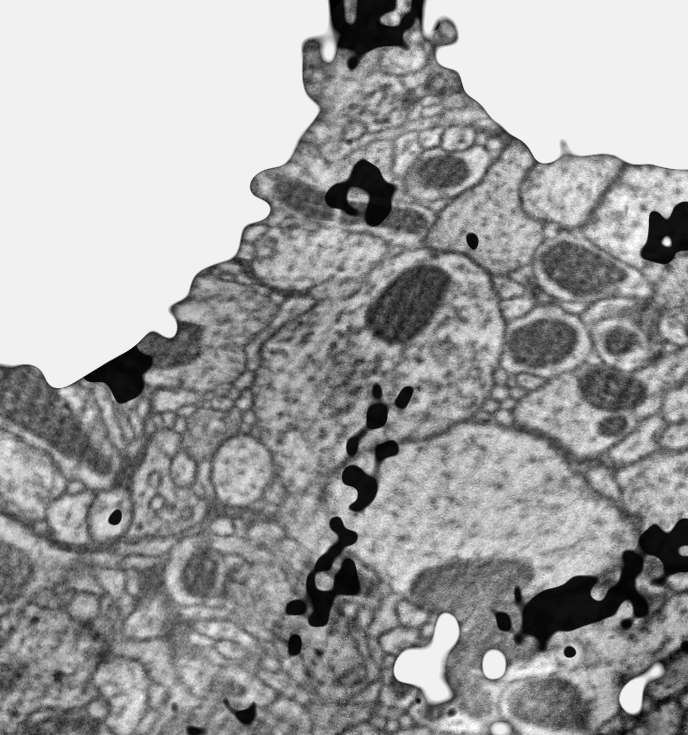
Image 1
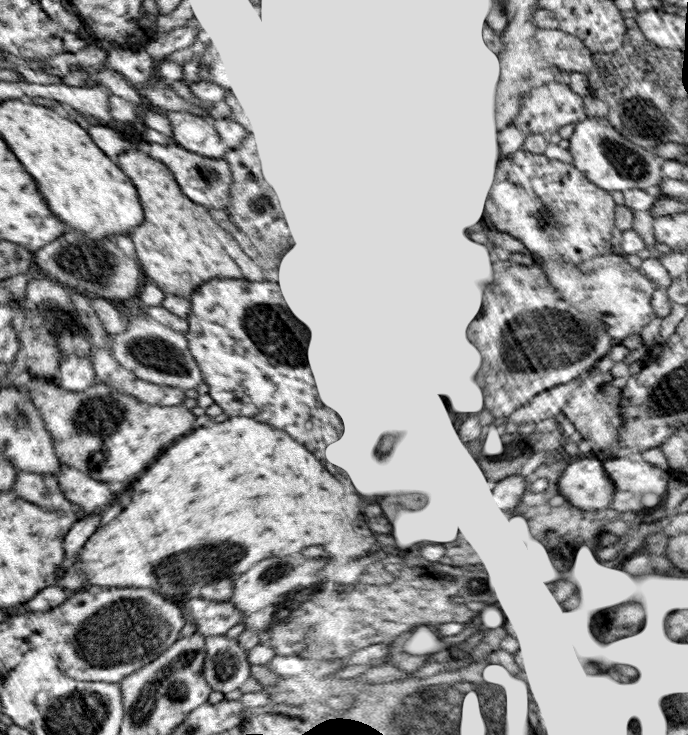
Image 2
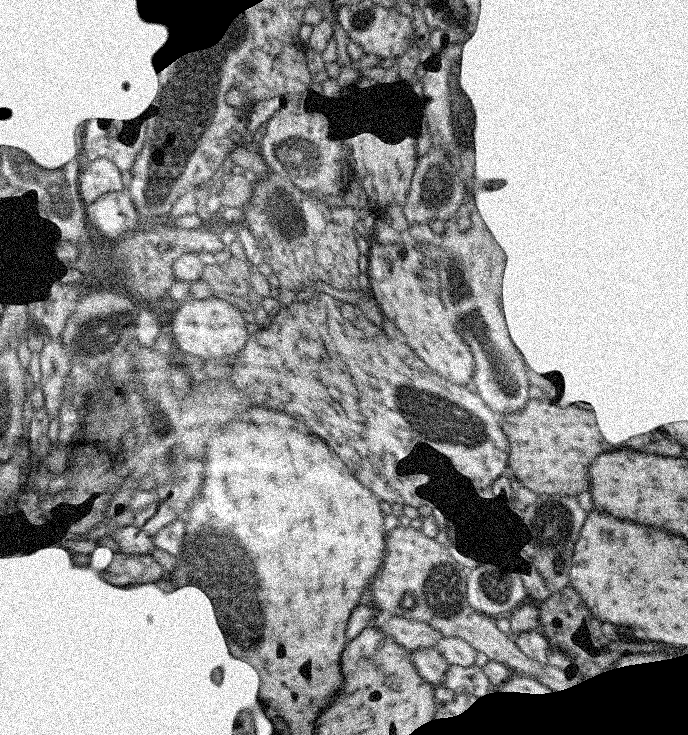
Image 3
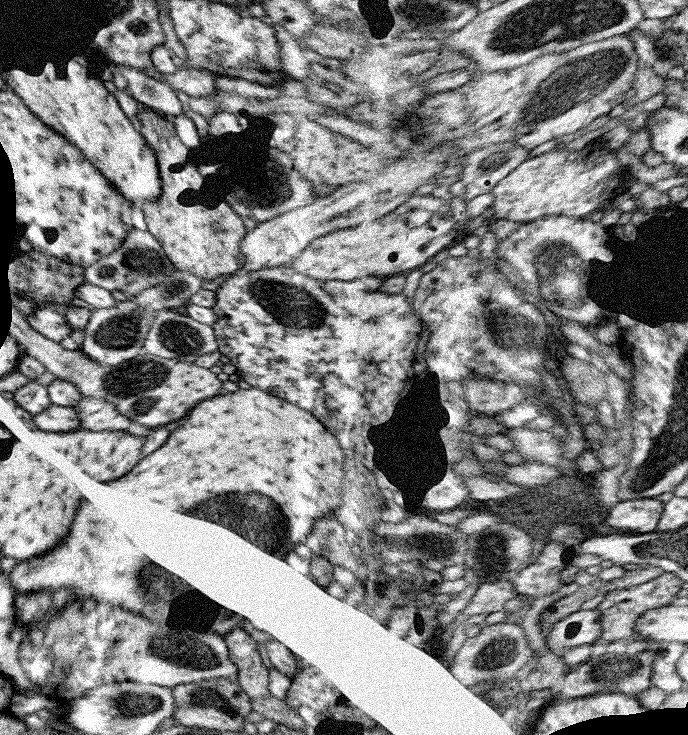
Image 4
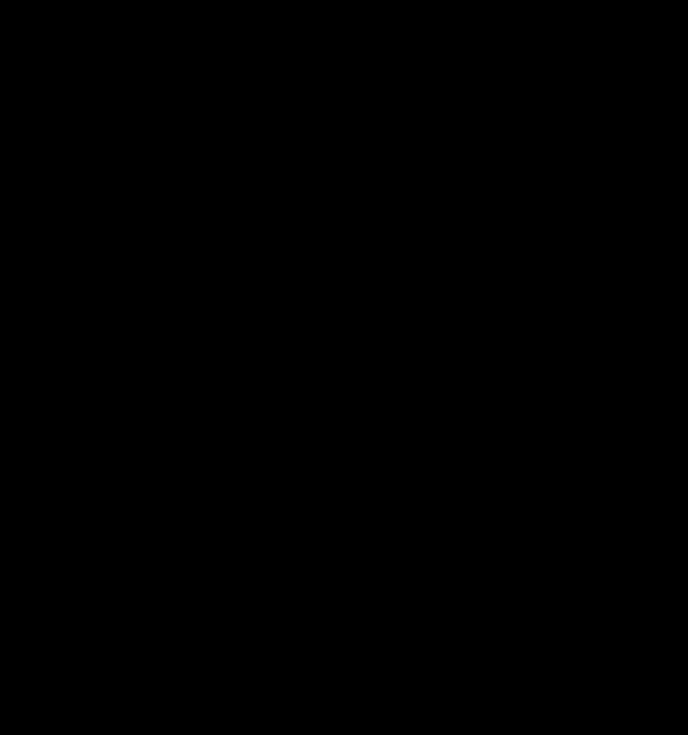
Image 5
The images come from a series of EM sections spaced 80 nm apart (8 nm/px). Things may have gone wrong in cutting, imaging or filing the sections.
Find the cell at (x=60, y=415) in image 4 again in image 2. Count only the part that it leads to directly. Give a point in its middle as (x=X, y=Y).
(x=42, y=491)

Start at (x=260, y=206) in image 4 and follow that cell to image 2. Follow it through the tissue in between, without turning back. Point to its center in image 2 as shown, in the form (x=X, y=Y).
(x=203, y=181)

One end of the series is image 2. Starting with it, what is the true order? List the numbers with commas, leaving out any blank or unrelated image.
2, 1, 3, 4

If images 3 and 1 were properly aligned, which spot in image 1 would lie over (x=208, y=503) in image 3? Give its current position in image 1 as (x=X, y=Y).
(x=394, y=575)

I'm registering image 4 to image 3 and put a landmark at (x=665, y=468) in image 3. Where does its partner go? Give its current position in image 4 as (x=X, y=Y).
(x=117, y=122)

